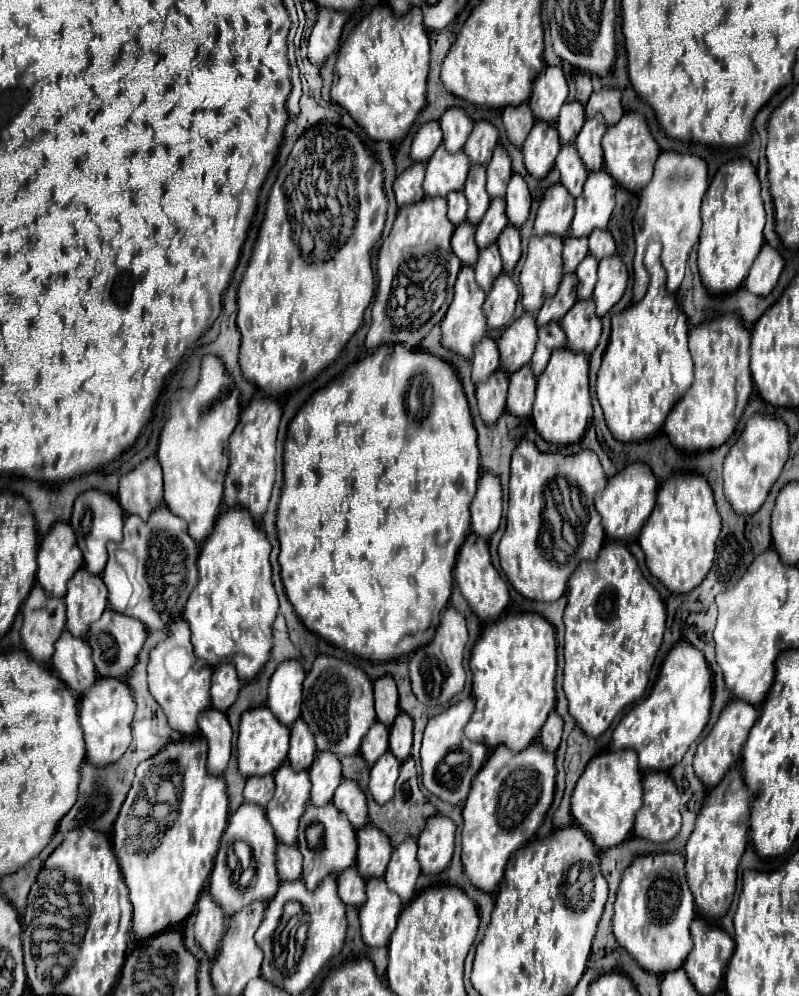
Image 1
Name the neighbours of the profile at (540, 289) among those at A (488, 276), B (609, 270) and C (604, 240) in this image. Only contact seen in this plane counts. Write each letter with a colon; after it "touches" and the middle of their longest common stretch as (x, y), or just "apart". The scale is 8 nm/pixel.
A: apart
B: apart
C: apart

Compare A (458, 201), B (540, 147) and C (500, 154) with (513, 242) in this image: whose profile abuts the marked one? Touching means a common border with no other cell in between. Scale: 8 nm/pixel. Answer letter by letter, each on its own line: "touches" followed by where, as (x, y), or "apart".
A: apart
B: apart
C: apart

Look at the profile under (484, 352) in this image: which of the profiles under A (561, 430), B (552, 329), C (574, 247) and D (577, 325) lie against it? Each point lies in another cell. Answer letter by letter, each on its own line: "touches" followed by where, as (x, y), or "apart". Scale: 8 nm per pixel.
A: apart
B: apart
C: apart
D: apart

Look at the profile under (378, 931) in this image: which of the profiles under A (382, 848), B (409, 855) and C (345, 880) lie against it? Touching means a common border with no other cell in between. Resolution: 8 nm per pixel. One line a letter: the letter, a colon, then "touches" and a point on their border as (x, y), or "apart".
A: touches (376, 876)
B: touches (393, 891)
C: touches (365, 895)

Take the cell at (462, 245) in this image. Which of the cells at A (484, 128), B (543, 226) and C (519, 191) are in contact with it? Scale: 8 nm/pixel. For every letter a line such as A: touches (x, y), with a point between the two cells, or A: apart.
A: apart
B: apart
C: apart

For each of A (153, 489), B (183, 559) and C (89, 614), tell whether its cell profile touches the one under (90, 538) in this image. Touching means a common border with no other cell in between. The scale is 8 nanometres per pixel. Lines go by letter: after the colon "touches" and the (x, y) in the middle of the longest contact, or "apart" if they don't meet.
A: touches (120, 505)
B: touches (115, 541)
C: touches (91, 572)

